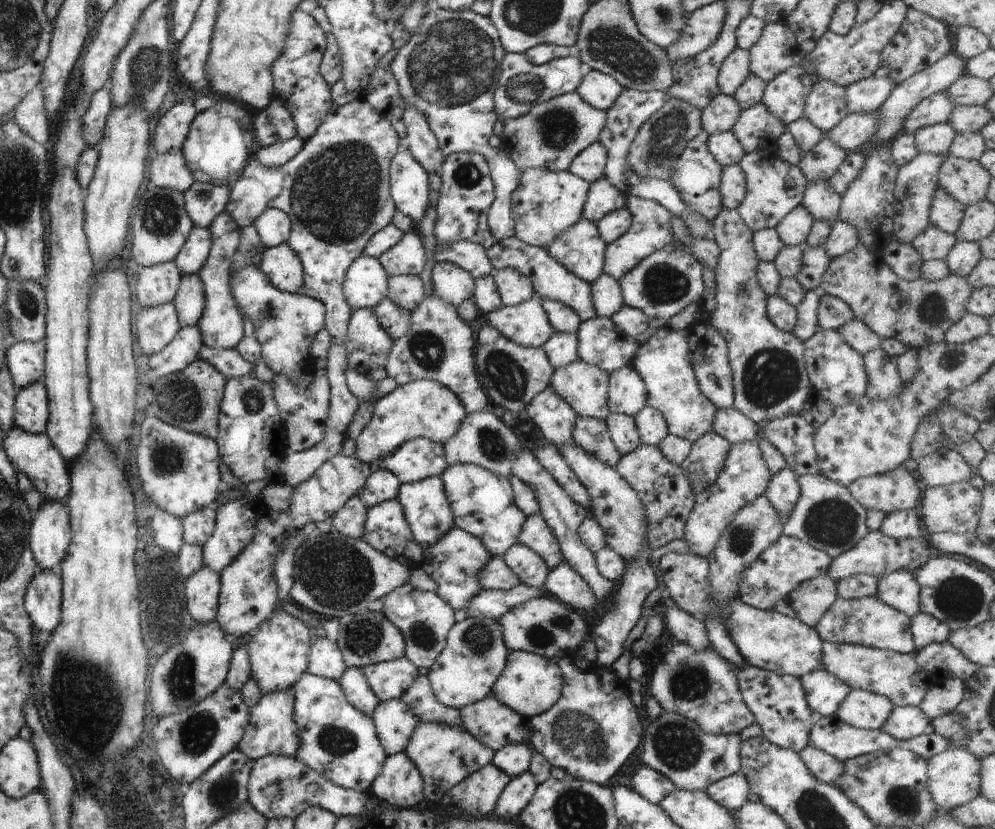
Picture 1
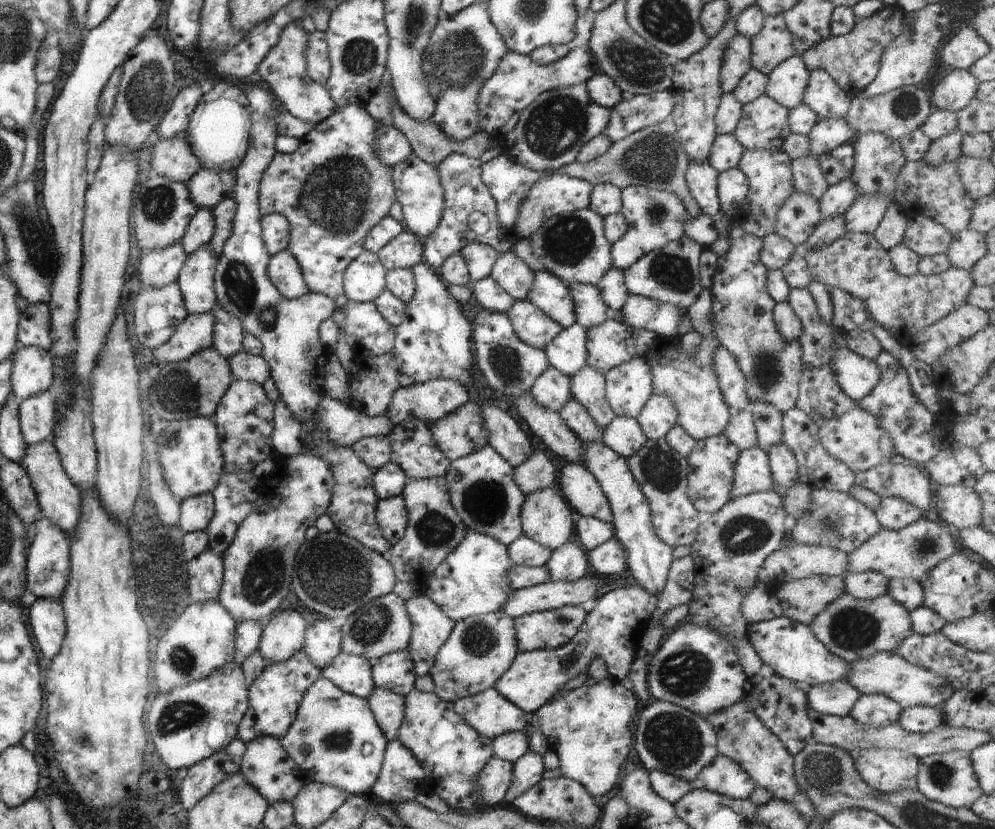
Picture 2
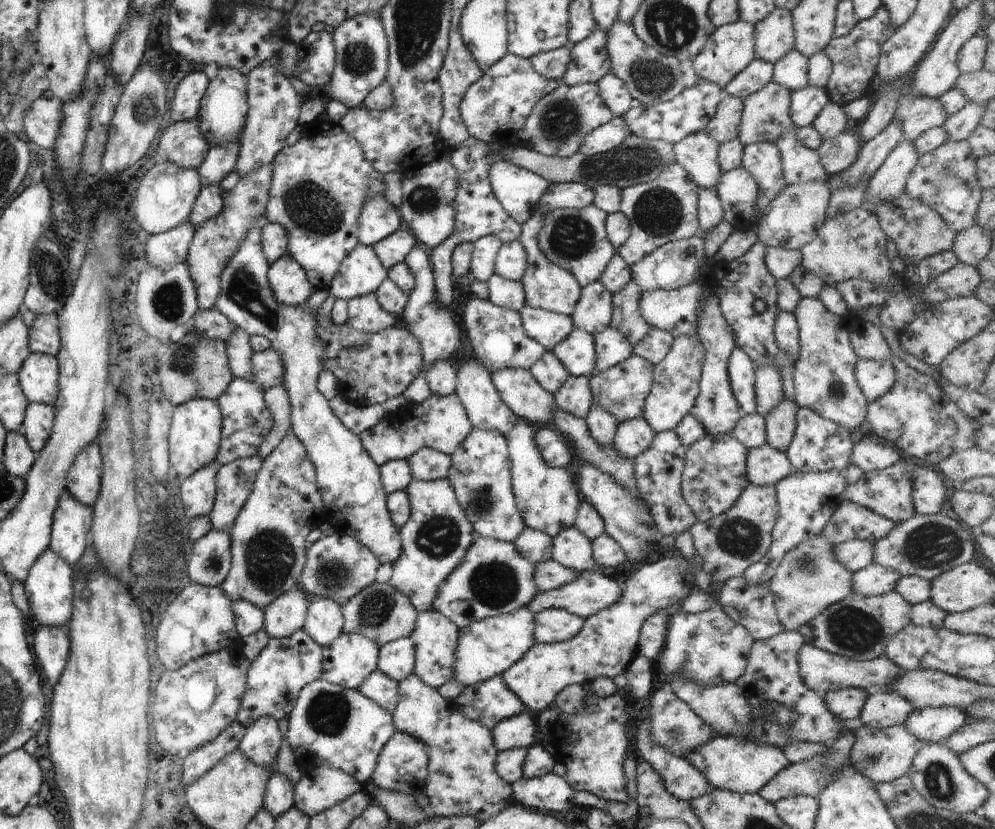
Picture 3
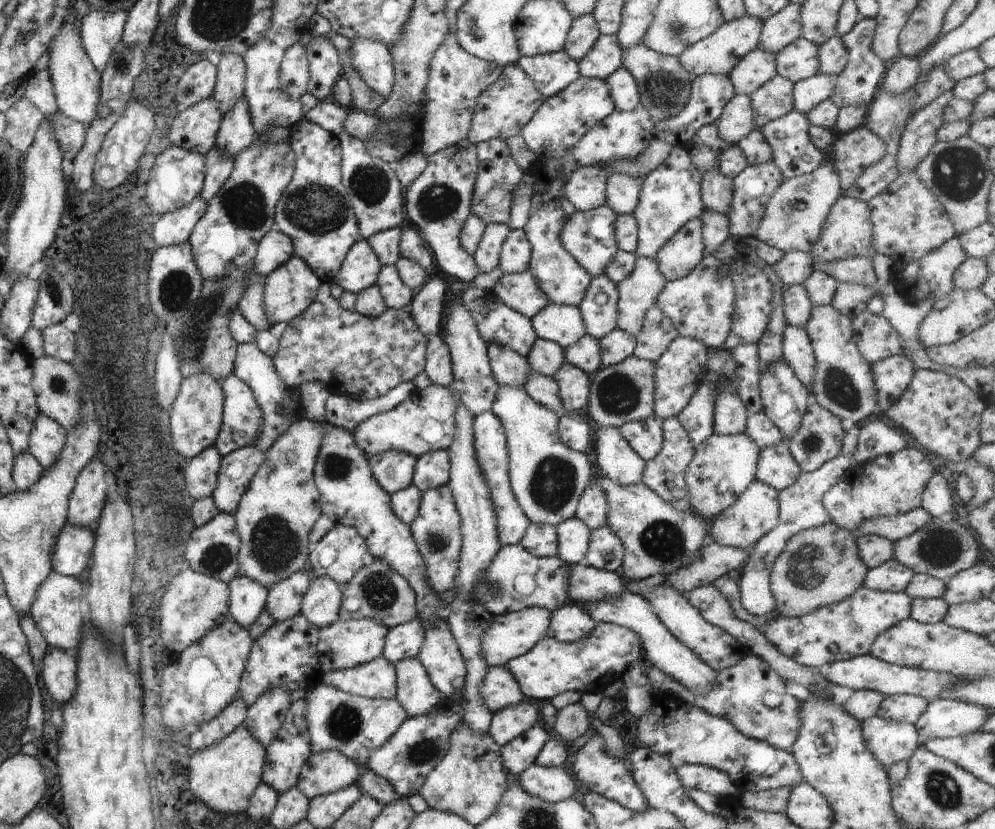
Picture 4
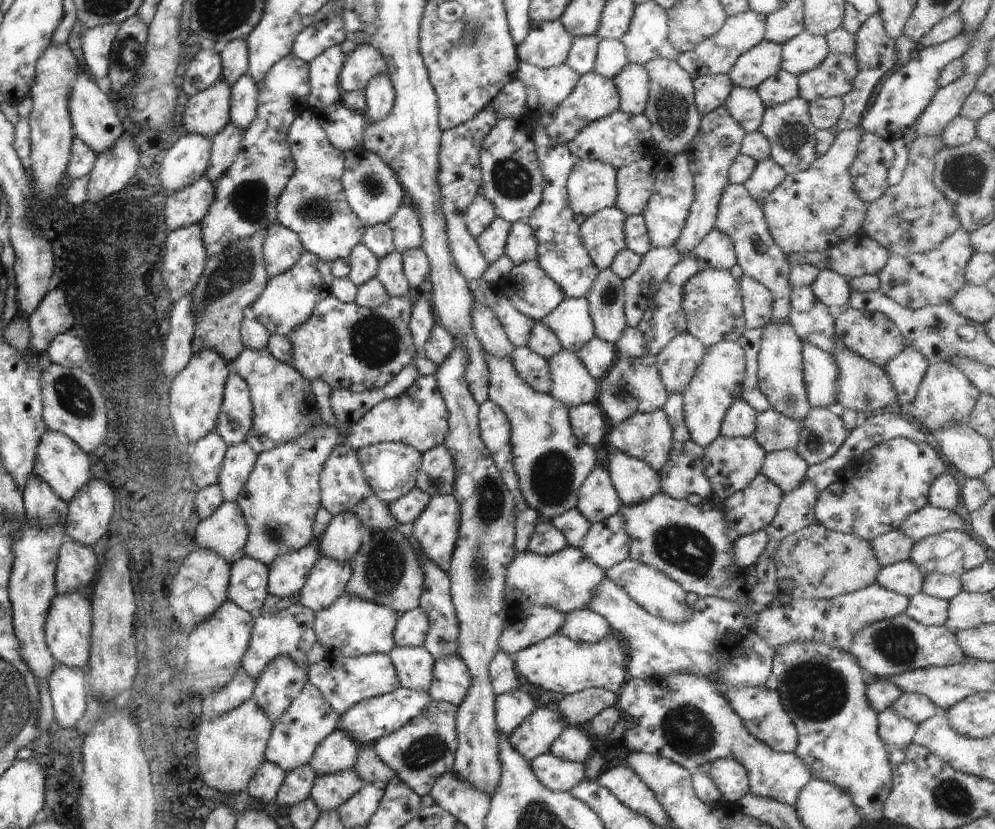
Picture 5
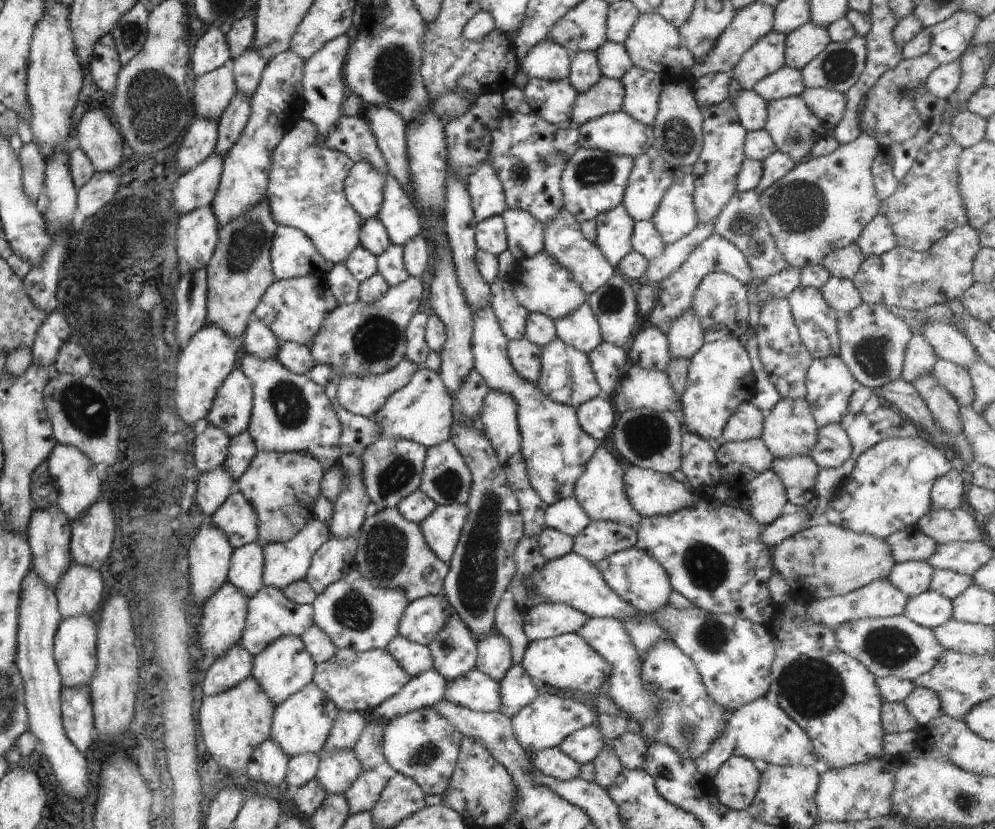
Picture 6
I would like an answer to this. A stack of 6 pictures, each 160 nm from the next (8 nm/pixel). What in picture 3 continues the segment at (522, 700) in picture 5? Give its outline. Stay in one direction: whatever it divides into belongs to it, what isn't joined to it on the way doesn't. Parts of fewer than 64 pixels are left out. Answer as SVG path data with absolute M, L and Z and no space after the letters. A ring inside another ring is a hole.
M523 712L500 720L490 731L493 746L499 751L526 749L536 742L536 722L534 714Z

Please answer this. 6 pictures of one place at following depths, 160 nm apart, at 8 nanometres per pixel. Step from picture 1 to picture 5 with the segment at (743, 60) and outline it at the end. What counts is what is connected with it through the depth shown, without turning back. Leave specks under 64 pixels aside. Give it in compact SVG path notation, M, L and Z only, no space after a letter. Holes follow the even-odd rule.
M749 9L726 17L719 32L707 38L707 40L703 40L701 44L697 44L693 50L681 53L681 56L675 60L675 63L691 78L691 81L701 76L727 75L727 72L731 70L739 56L742 56L753 46L764 40L765 17L765 14L753 12Z

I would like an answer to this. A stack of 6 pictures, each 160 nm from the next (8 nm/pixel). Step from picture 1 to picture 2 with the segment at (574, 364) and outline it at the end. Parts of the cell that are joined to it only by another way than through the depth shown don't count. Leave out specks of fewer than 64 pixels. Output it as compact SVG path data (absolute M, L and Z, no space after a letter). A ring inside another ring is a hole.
M585 365L569 377L569 388L575 399L602 428L615 416L604 392L604 376L598 370Z

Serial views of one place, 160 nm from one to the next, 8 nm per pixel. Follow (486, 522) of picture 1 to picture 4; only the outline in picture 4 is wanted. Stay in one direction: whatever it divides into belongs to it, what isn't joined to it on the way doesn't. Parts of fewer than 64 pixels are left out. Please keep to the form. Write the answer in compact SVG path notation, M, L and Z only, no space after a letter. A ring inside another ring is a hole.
M489 410L474 416L471 432L476 465L483 476L487 492L489 493L491 508L494 512L497 540L501 545L517 545L530 522L515 502L510 489L508 481L508 454L501 423Z

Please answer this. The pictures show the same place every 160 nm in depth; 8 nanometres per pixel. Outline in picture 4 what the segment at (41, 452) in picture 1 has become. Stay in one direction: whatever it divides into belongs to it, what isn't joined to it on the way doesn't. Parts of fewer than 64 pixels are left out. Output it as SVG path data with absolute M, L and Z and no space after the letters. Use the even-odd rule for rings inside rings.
M66 522L55 537L51 551L51 570L66 577L79 576L90 557L94 534L87 527Z

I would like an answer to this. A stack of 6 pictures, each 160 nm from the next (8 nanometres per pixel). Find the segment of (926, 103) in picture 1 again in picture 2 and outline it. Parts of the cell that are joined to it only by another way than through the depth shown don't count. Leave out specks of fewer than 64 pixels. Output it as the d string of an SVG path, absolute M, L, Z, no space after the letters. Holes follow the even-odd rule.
M953 69L935 84L929 97L931 110L945 109L952 113L961 110L974 98L978 84L966 70Z

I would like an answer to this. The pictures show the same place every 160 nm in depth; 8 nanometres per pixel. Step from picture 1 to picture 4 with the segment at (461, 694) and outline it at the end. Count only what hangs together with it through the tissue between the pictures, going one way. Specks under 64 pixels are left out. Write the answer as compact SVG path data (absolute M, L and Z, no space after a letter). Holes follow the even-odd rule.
M524 608L512 613L493 616L480 636L481 660L487 668L503 667L508 660L521 656L539 642L547 630L551 611L546 608Z

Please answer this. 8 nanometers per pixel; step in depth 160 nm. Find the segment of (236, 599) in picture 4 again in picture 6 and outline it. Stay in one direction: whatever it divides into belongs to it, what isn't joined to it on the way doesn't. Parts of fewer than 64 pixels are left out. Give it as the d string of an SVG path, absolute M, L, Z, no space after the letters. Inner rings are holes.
M257 542L233 549L226 580L231 582L245 599L262 588L263 556Z

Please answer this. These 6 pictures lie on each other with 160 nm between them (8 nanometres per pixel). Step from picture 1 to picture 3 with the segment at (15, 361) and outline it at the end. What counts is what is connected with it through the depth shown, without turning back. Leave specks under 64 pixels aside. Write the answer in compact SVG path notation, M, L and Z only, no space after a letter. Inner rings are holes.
M29 353L16 375L23 396L28 402L54 405L58 377L54 356Z

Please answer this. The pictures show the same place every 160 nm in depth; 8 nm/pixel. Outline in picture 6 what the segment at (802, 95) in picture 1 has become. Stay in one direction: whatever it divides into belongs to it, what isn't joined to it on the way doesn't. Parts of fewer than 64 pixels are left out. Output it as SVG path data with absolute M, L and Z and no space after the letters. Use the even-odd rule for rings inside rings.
M805 22L803 26L785 35L784 66L801 71L801 68L818 56L829 42L825 26Z

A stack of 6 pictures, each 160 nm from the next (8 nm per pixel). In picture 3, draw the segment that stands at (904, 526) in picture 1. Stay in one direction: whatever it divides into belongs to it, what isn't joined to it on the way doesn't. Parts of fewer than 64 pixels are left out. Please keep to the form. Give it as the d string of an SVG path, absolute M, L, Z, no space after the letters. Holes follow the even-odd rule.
M904 459L907 461L906 464L897 462L893 466L881 470L863 473L855 484L845 486L837 500L856 502L859 506L868 508L871 512L890 520L895 525L911 518L915 514L910 485L910 474L914 466L909 464L910 460Z

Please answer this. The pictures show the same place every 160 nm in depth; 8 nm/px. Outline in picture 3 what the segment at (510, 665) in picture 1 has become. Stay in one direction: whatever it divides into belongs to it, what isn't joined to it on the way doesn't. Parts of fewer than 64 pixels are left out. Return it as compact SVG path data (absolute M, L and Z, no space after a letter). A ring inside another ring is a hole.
M676 552L670 556L662 556L655 562L649 561L649 563L643 564L620 584L619 598L614 603L584 618L582 627L575 636L558 643L533 643L527 652L519 657L519 660L516 660L500 674L501 680L511 692L515 693L526 711L536 715L544 708L551 706L555 694L565 688L567 684L582 685L591 682L595 677L615 678L617 674L624 671L630 660L637 656L639 631L643 621L657 609L674 608L689 591L694 589L692 583L694 570L686 560Z

